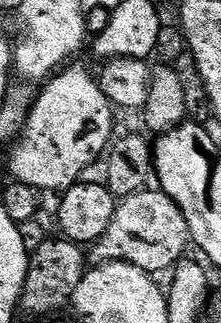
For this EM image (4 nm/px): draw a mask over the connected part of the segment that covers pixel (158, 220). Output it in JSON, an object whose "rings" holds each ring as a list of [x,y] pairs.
{"rings":[[[147,188],[118,202],[108,232],[92,243],[88,258],[94,266],[105,266],[108,262],[127,262],[151,276],[158,276],[161,270],[169,271],[183,261],[185,254],[182,253],[190,245],[184,212],[180,212],[178,205],[161,189]]]}

